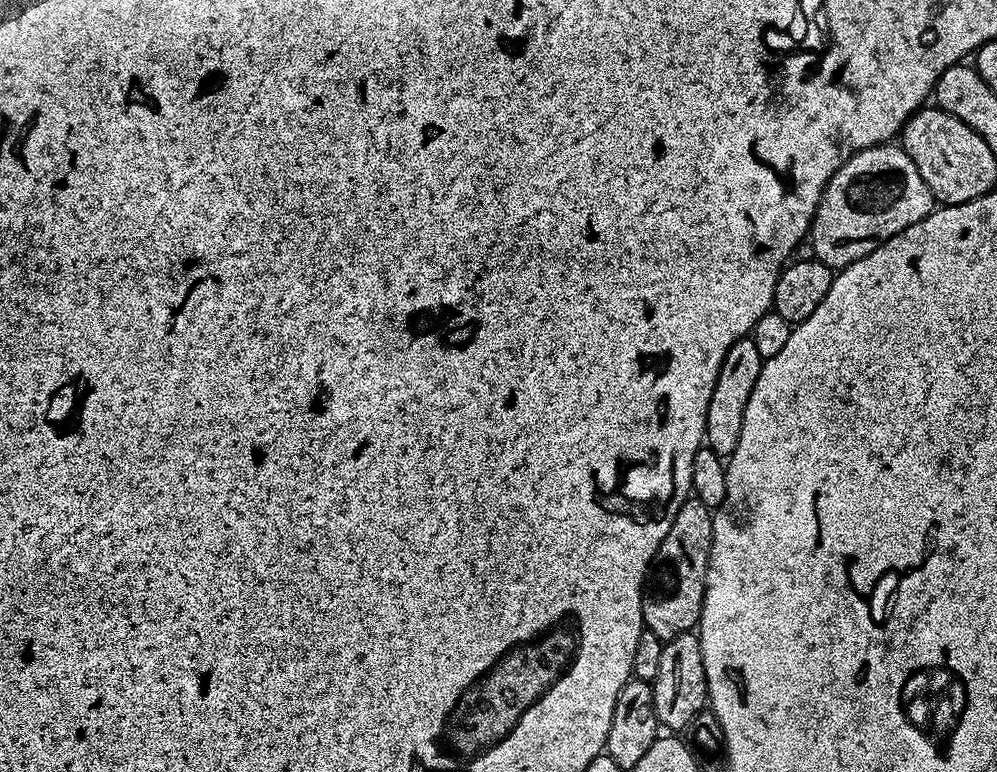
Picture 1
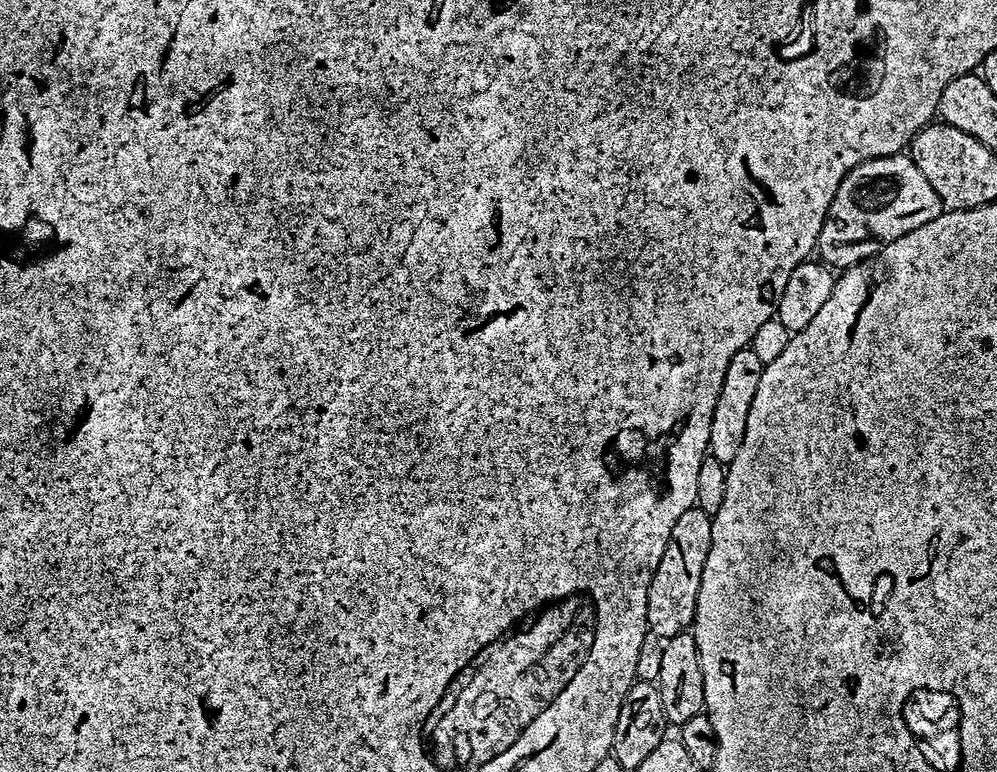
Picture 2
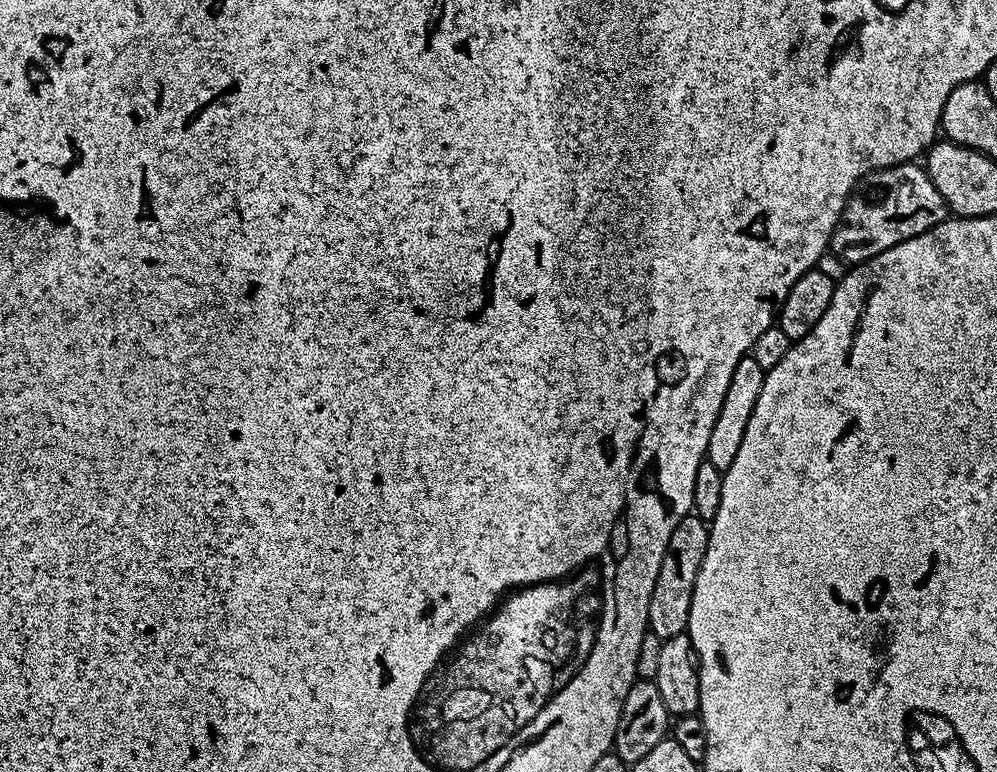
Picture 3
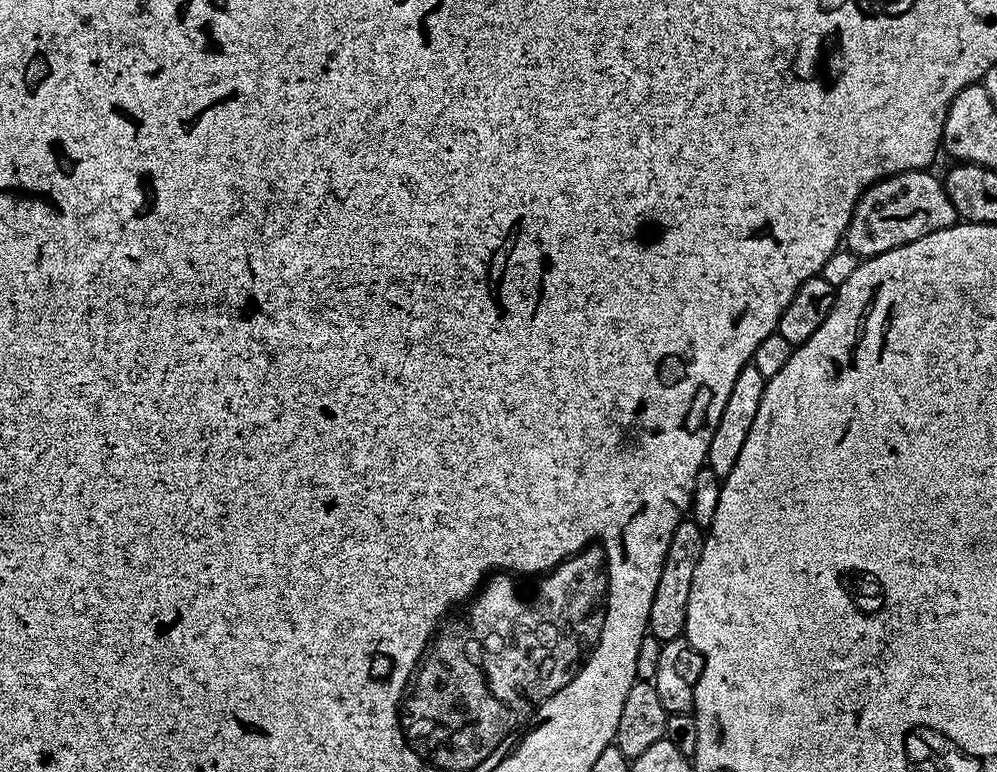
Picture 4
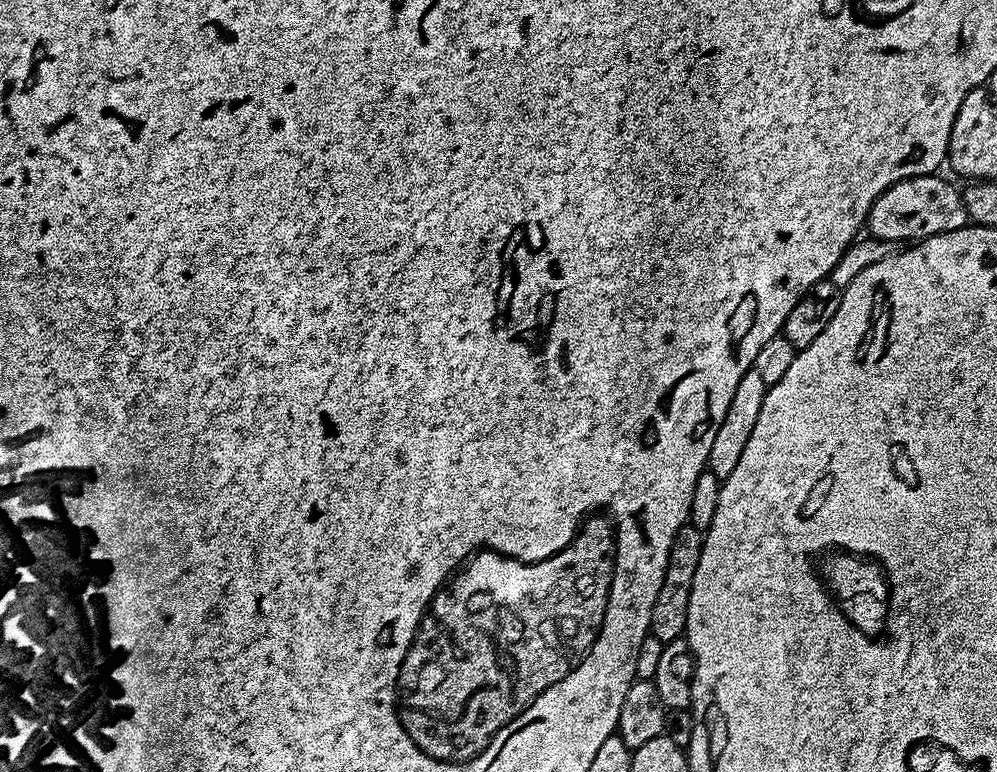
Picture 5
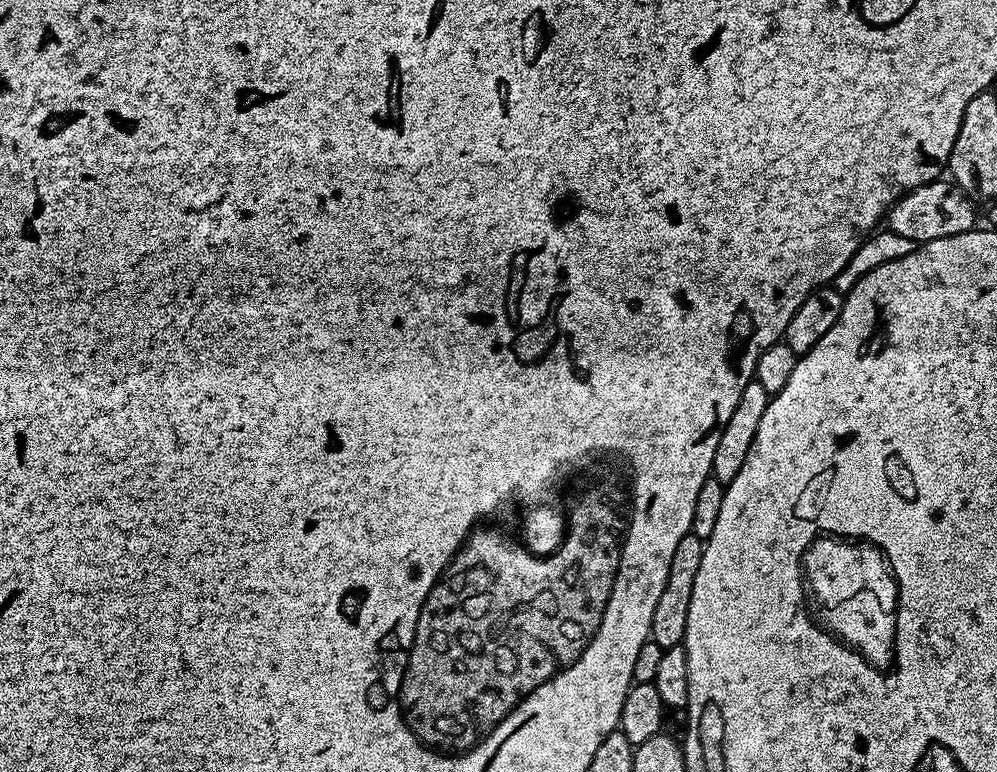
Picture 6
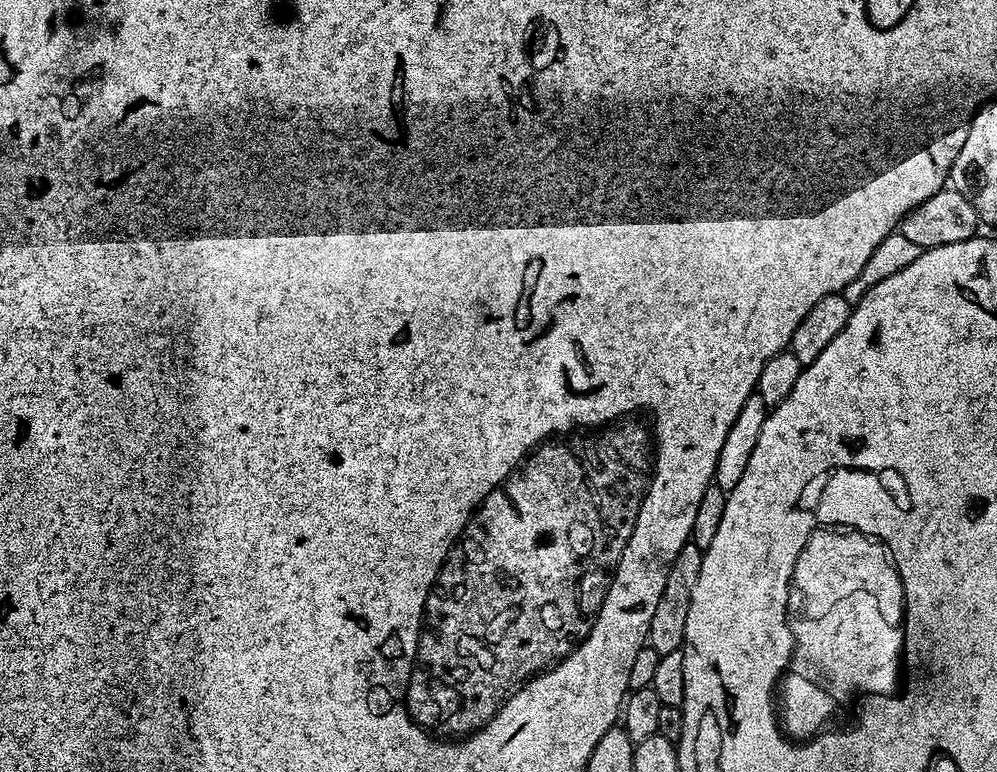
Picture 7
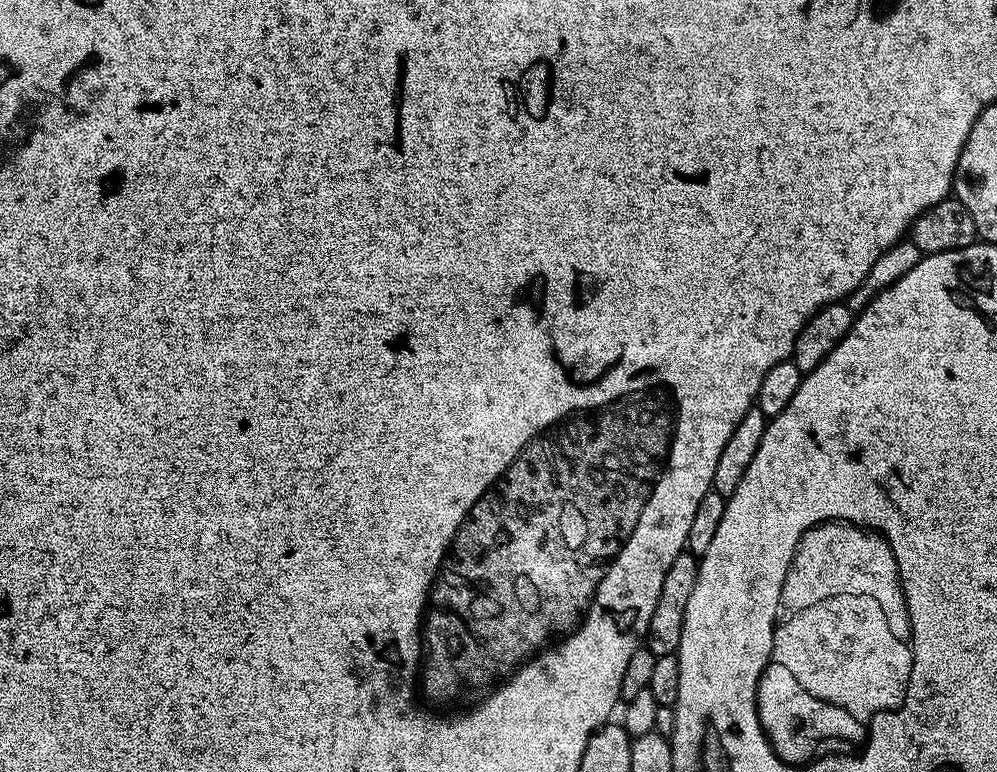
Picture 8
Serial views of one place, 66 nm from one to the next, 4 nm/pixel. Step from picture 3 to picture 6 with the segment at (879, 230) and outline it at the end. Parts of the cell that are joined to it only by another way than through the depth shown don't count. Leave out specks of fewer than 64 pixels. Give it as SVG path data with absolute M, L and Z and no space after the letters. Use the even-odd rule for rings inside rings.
M951 179L932 180L929 184L923 184L901 195L886 213L886 228L894 234L902 234L902 238L910 238L913 245L919 246L934 238L950 238L954 234L966 234L973 231L977 227L975 206L977 207L973 197L967 196Z

